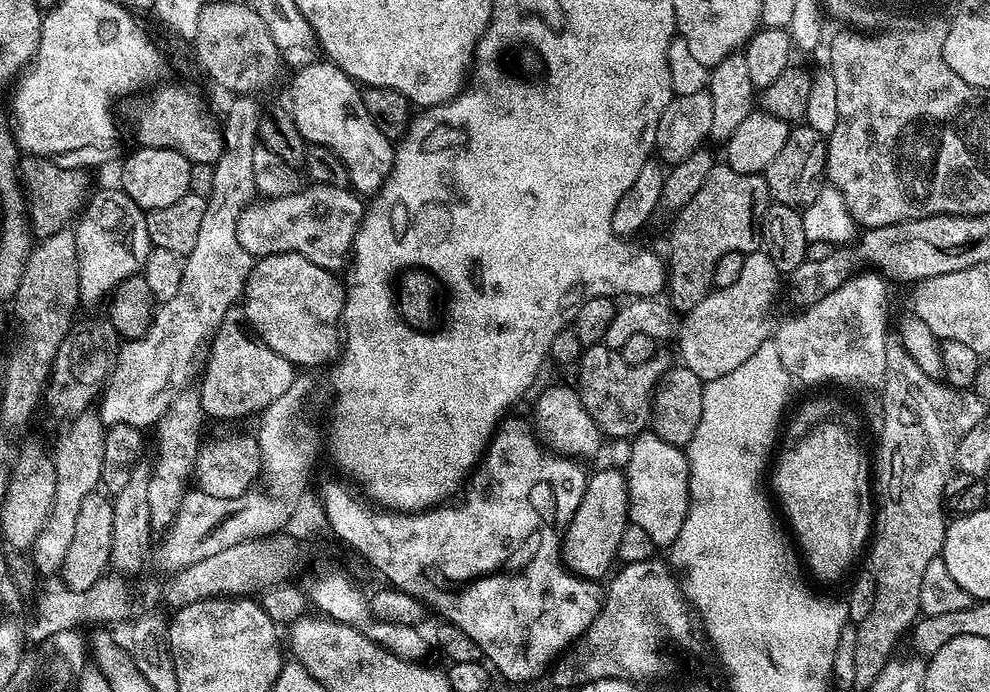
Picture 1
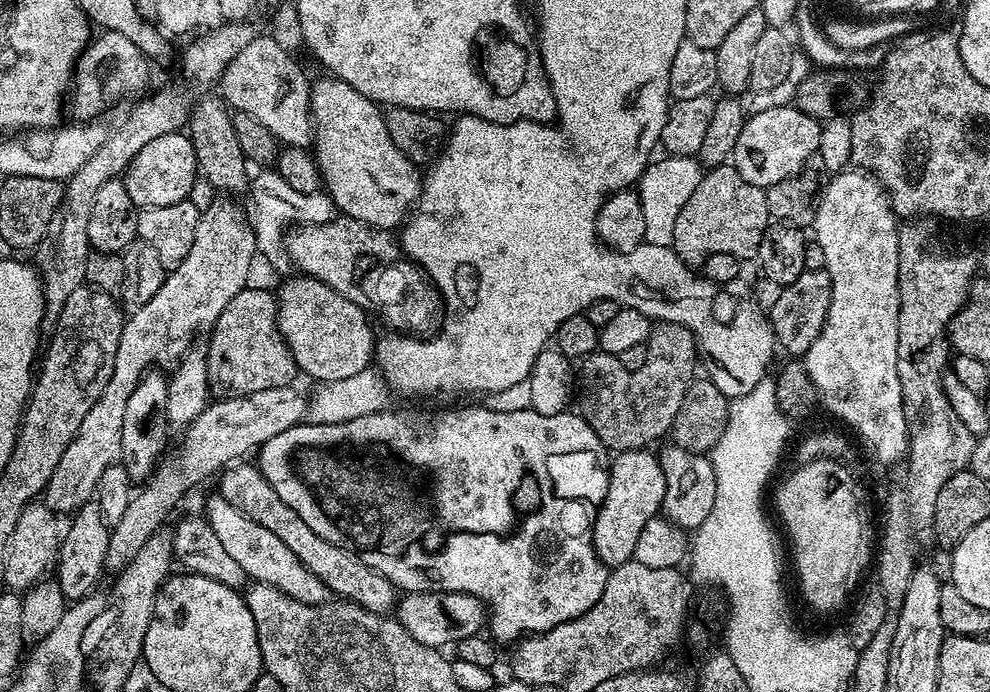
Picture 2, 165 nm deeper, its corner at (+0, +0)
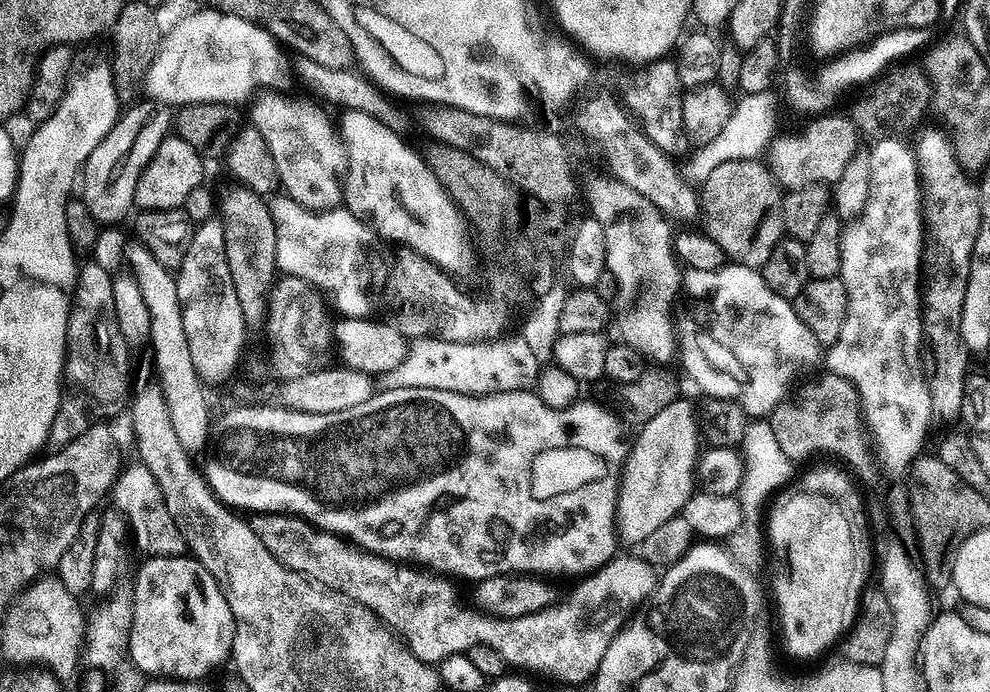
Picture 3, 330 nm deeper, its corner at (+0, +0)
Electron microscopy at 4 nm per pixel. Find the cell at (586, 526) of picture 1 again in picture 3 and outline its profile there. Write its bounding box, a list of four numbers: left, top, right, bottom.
[616,398,702,546]

